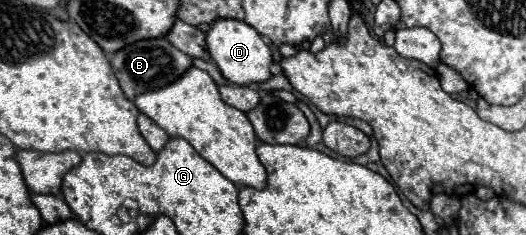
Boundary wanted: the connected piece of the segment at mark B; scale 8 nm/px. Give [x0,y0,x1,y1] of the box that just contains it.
[110,38,192,100]

